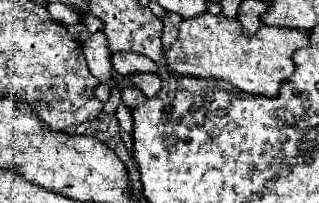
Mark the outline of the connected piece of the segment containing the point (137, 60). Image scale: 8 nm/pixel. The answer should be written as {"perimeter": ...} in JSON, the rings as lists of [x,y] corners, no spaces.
{"perimeter":[[[114,53],[112,55],[112,67],[120,73],[120,75],[130,75],[130,73],[142,73],[142,71],[150,71],[156,73],[158,67],[154,61],[142,57],[142,55],[134,55],[134,53]]]}

